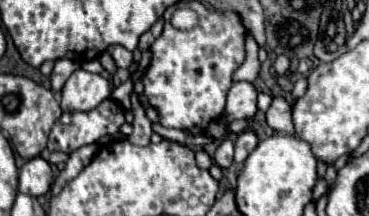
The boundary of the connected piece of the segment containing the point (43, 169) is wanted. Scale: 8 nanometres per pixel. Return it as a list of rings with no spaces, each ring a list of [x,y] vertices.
[[[34,157],[20,169],[18,191],[32,197],[40,197],[46,191],[50,191],[52,181],[54,181],[54,175],[52,175],[50,163],[42,157]]]

